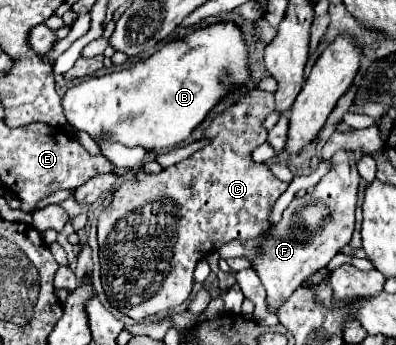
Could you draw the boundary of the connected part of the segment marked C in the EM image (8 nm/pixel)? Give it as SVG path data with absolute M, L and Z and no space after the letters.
M246 91L234 105L224 113L216 115L204 137L210 139L206 147L196 151L192 157L162 169L160 173L146 173L142 167L114 191L110 205L98 217L98 245L102 265L102 287L112 307L120 313L142 321L162 311L170 311L182 305L192 291L194 267L208 253L218 251L228 241L242 237L254 239L268 227L268 213L276 199L286 191L288 183L274 177L266 165L252 161L252 151L266 141L266 129L262 121L274 111L274 97L266 91Z

